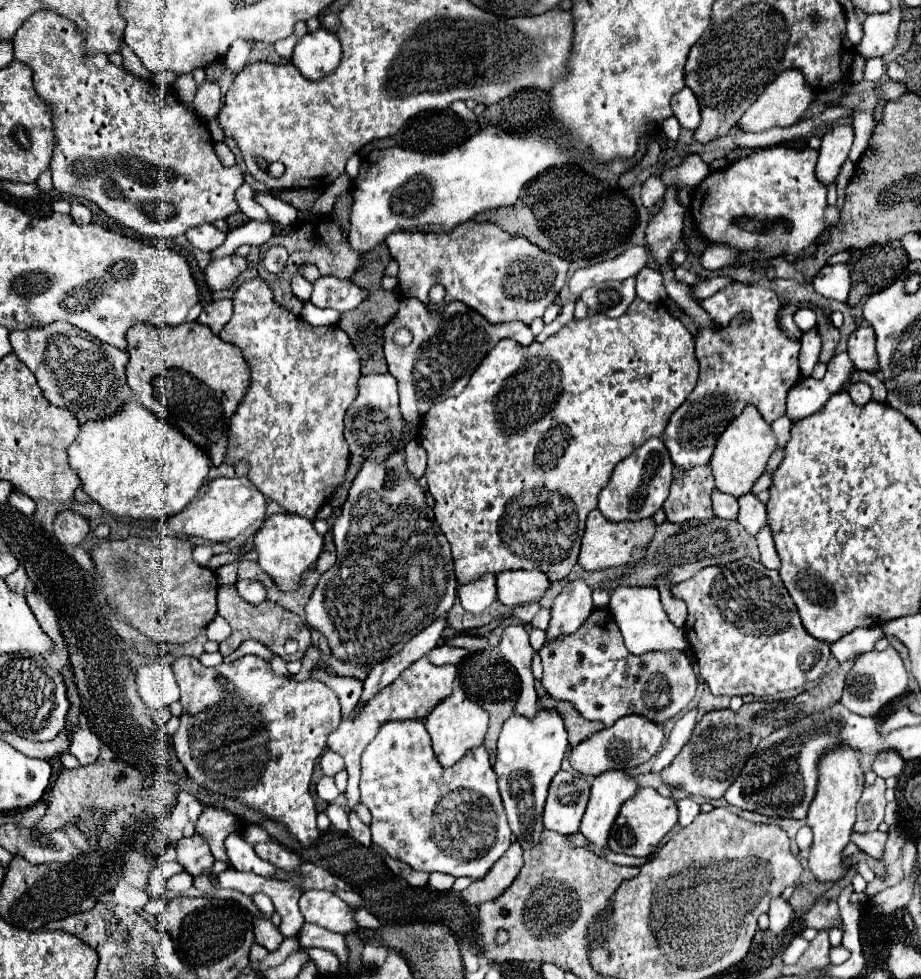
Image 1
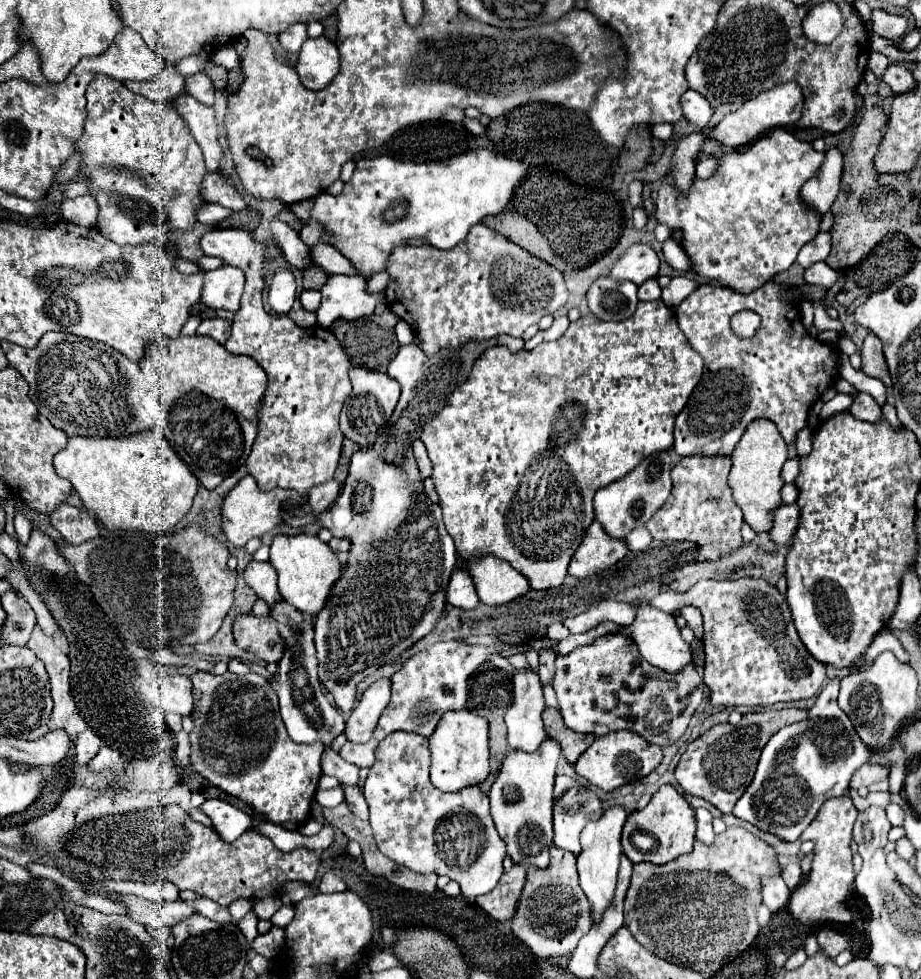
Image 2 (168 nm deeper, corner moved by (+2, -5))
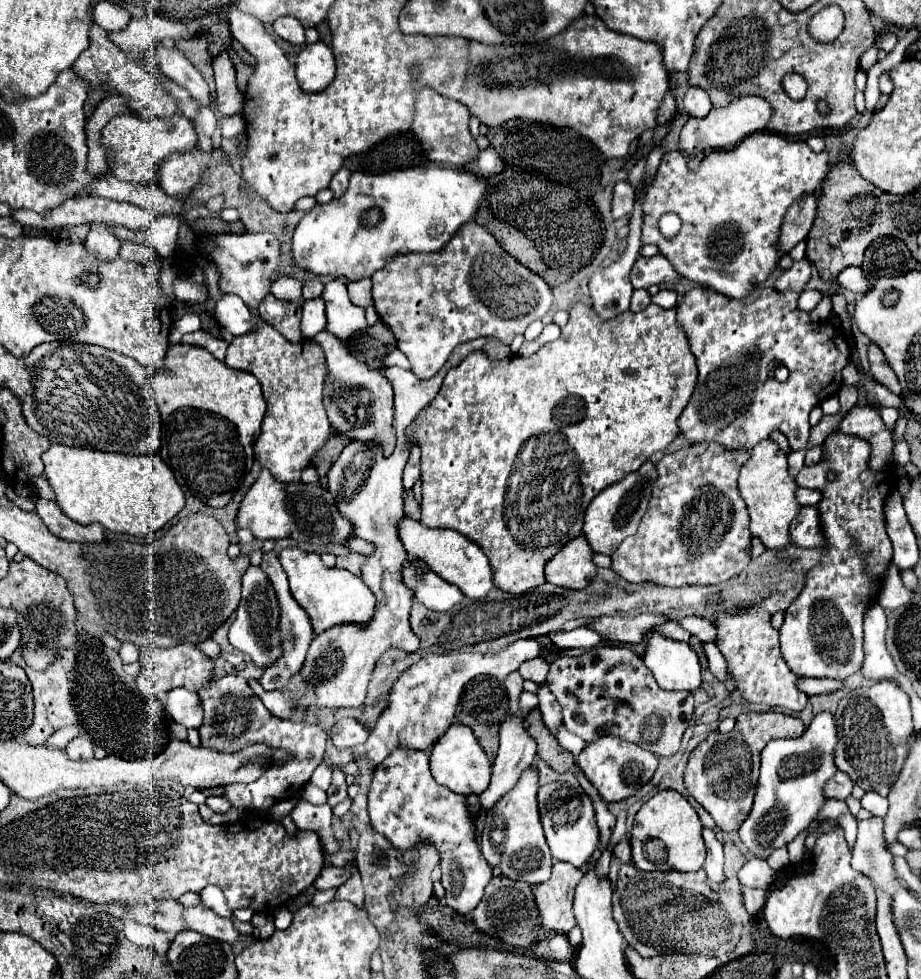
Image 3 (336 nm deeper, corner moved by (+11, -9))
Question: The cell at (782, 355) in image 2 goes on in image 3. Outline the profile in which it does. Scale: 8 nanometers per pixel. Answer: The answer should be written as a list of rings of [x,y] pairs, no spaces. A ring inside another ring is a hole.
[[[695,287],[683,295],[677,303],[677,325],[685,331],[691,353],[697,357],[699,379],[697,387],[683,409],[677,425],[679,435],[683,435],[689,443],[719,443],[725,451],[747,451],[759,441],[767,439],[771,431],[781,431],[793,451],[801,451],[809,439],[809,413],[819,401],[835,395],[843,381],[841,369],[849,363],[851,351],[845,341],[845,333],[837,327],[837,343],[835,343],[835,327],[831,323],[809,323],[809,313],[797,307],[797,291],[777,291],[773,287],[761,287],[745,297],[743,301],[735,301],[715,293],[707,287]],[[785,365],[789,369],[789,379],[779,383],[773,379],[773,371]]]

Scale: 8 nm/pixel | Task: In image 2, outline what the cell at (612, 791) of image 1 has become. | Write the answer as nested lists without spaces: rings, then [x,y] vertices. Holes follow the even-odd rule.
[[[612,807],[604,811],[604,815],[588,823],[582,831],[582,853],[578,855],[578,873],[580,873],[580,887],[584,895],[590,901],[590,913],[592,913],[592,925],[598,925],[604,917],[604,911],[610,907],[614,893],[616,893],[616,875],[618,875],[618,863],[620,863],[620,837],[622,837],[622,827],[626,823],[626,813],[622,807]]]

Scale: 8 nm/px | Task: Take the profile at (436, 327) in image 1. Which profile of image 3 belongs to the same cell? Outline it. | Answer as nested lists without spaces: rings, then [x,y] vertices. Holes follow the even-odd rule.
[[[483,337],[475,341],[467,341],[459,345],[451,357],[447,359],[447,365],[431,379],[417,379],[411,371],[401,367],[387,367],[383,371],[385,379],[393,385],[395,391],[395,405],[393,405],[393,429],[397,435],[397,443],[391,455],[383,453],[383,447],[377,441],[351,441],[339,455],[339,459],[333,463],[333,467],[327,473],[329,479],[329,491],[335,499],[335,507],[339,513],[353,525],[351,535],[365,539],[375,545],[375,551],[365,557],[365,563],[361,565],[361,579],[363,583],[373,591],[377,605],[371,621],[367,625],[335,625],[319,635],[315,635],[307,659],[303,663],[301,673],[287,685],[283,691],[265,691],[259,681],[249,681],[255,695],[265,703],[265,707],[275,713],[277,717],[297,721],[299,713],[295,709],[305,709],[309,705],[315,707],[359,707],[365,701],[367,683],[371,677],[371,671],[375,669],[375,663],[381,659],[383,653],[389,649],[401,649],[405,653],[413,653],[419,649],[419,639],[411,631],[409,625],[409,611],[413,605],[415,591],[409,589],[403,583],[403,569],[405,565],[415,565],[421,571],[427,571],[425,561],[411,557],[403,541],[399,541],[399,523],[403,521],[405,505],[403,505],[403,485],[401,485],[401,473],[403,465],[409,457],[409,439],[405,437],[407,425],[417,417],[417,413],[435,399],[435,395],[441,389],[441,383],[447,375],[447,371],[455,365],[459,365],[465,355],[469,355],[475,349],[489,349],[493,359],[505,359],[511,355],[511,347],[505,345],[499,339]]]

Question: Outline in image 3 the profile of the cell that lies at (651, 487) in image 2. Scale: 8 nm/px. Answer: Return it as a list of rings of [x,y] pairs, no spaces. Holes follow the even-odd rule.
[[[647,461],[639,467],[639,471],[629,473],[621,481],[617,481],[615,485],[605,487],[591,501],[591,505],[587,507],[587,513],[585,513],[583,533],[585,533],[589,545],[593,547],[595,553],[613,555],[613,551],[621,545],[621,541],[637,531],[637,527],[639,527],[639,523],[647,511],[655,481],[657,481],[657,469],[651,461]]]

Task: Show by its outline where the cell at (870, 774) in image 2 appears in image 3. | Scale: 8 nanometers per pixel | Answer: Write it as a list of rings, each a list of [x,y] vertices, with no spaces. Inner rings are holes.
[[[837,771],[835,777],[831,777],[831,781],[827,781],[825,785],[825,797],[831,799],[847,799],[851,795],[851,789],[853,789],[853,781],[847,773],[843,771]]]

